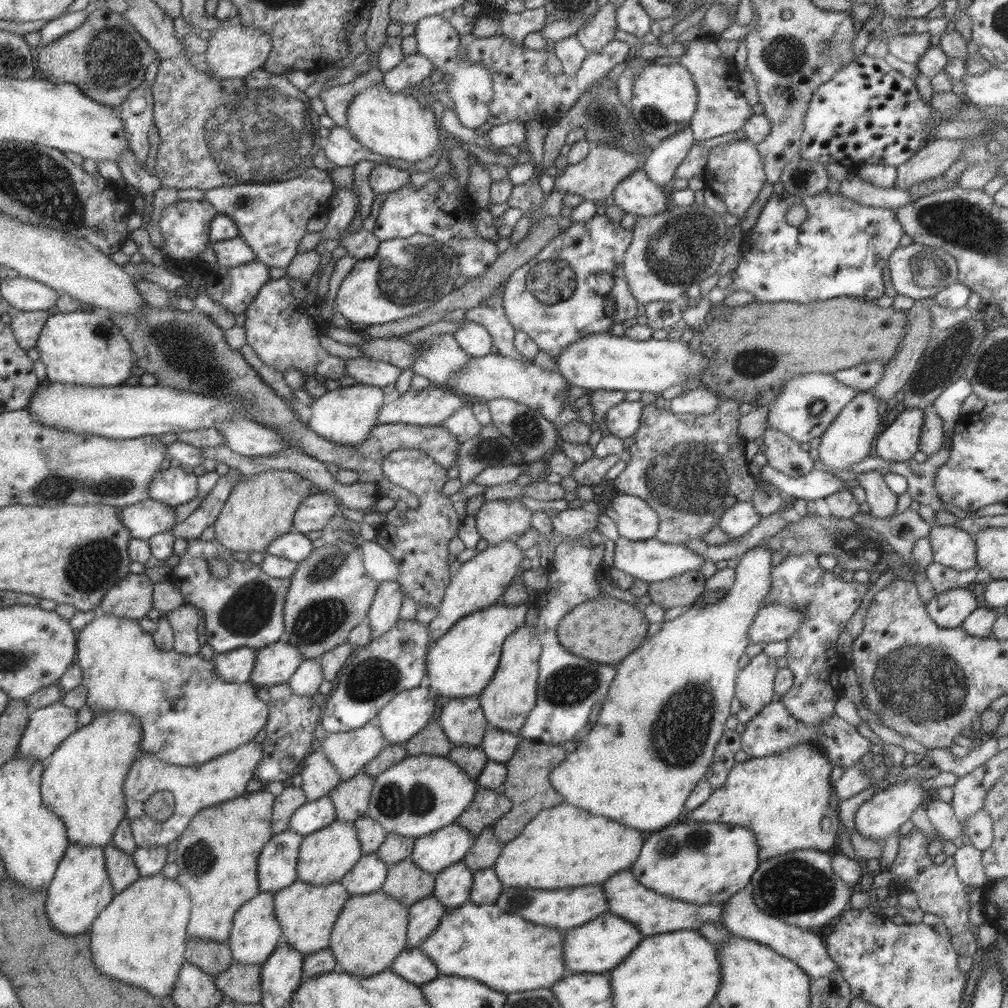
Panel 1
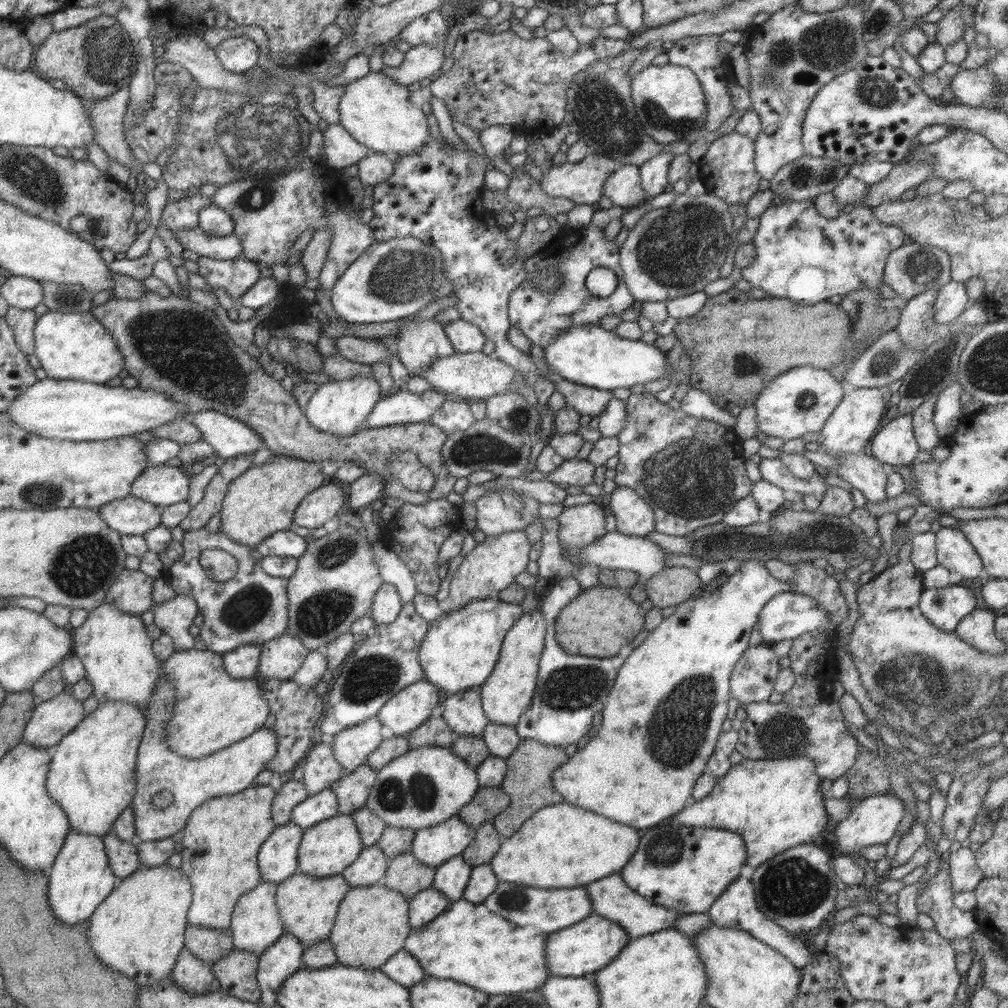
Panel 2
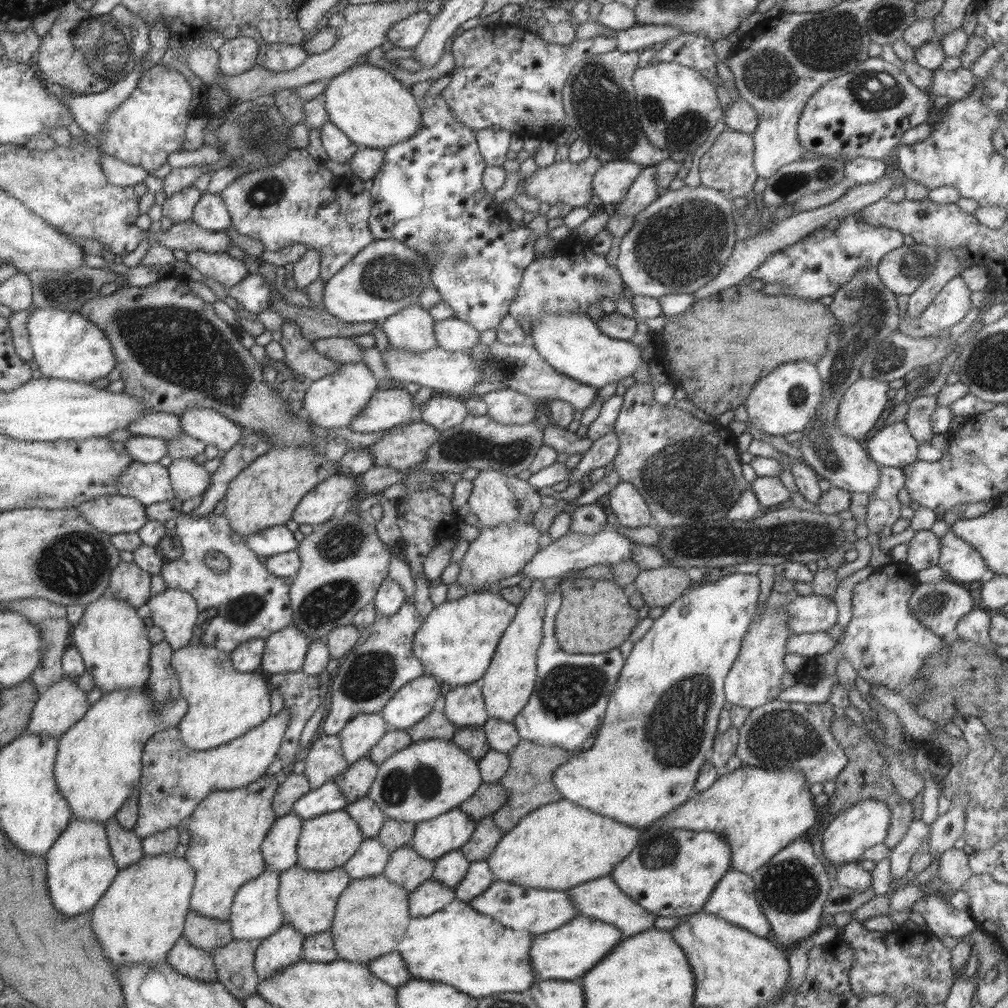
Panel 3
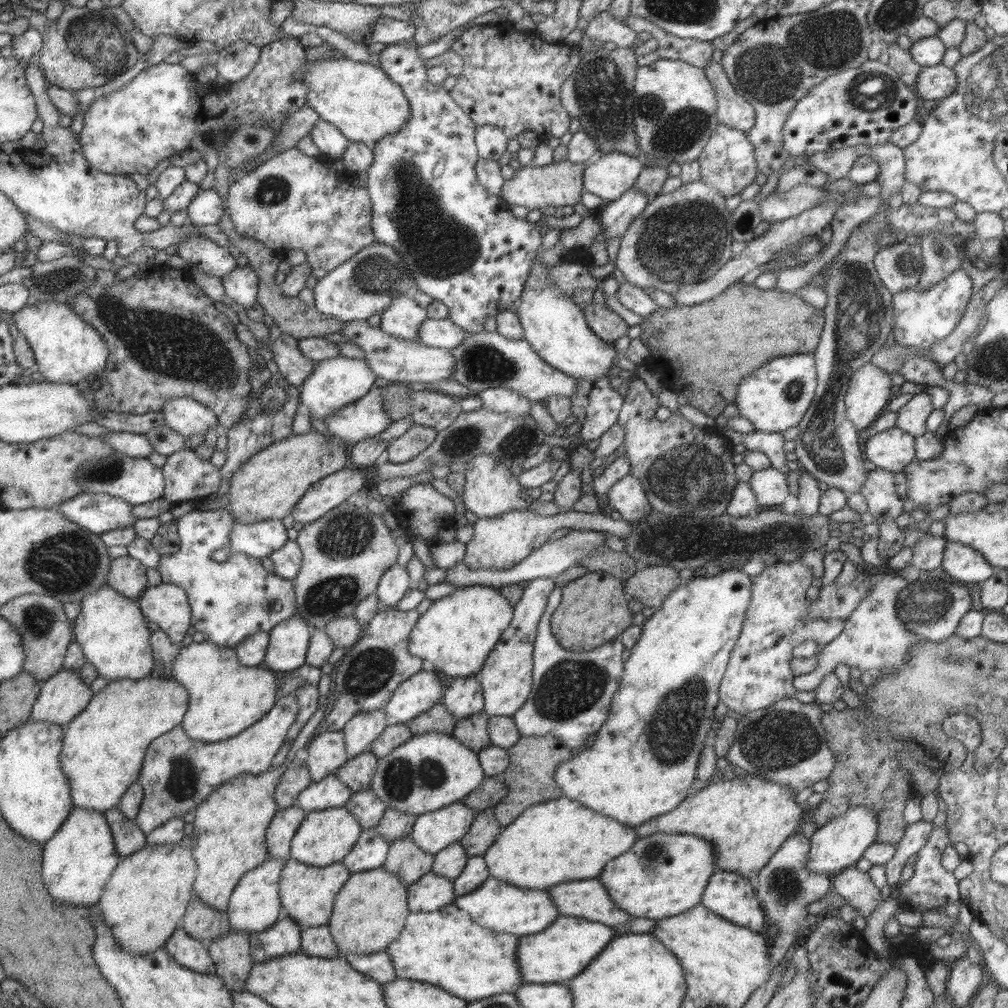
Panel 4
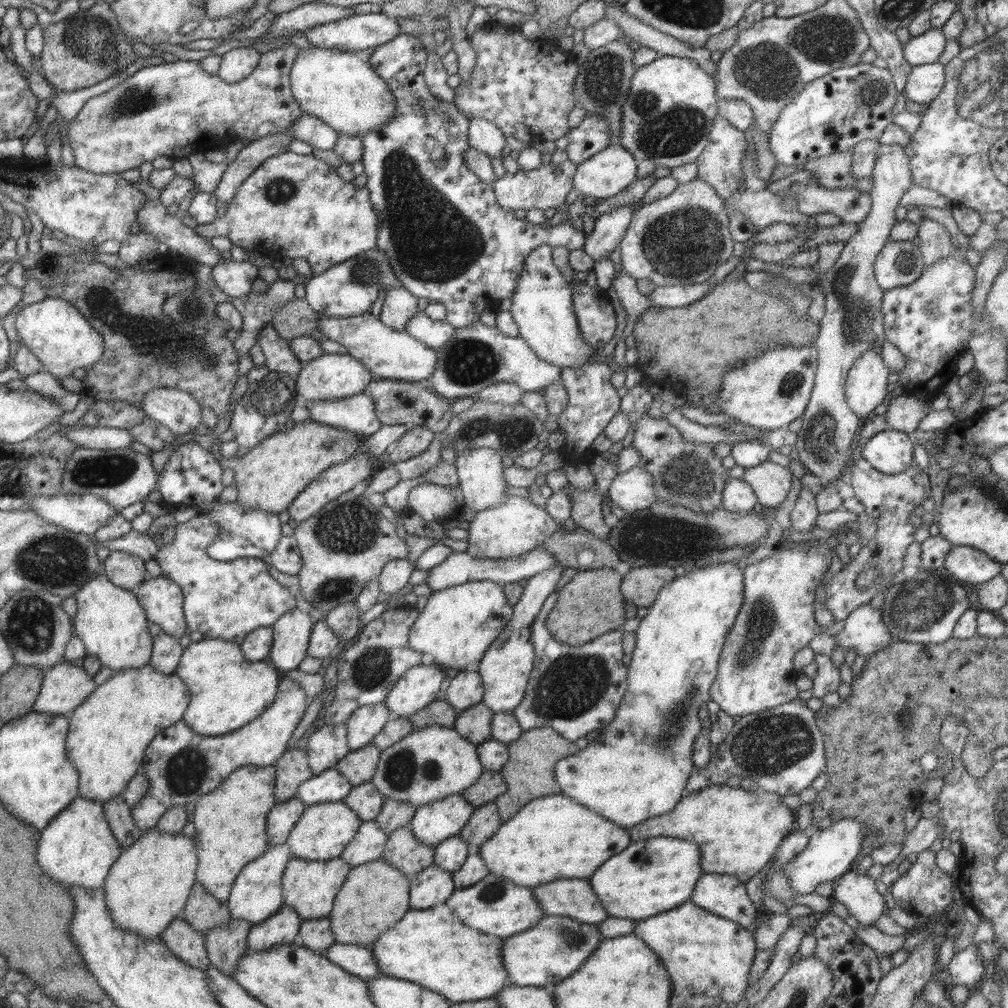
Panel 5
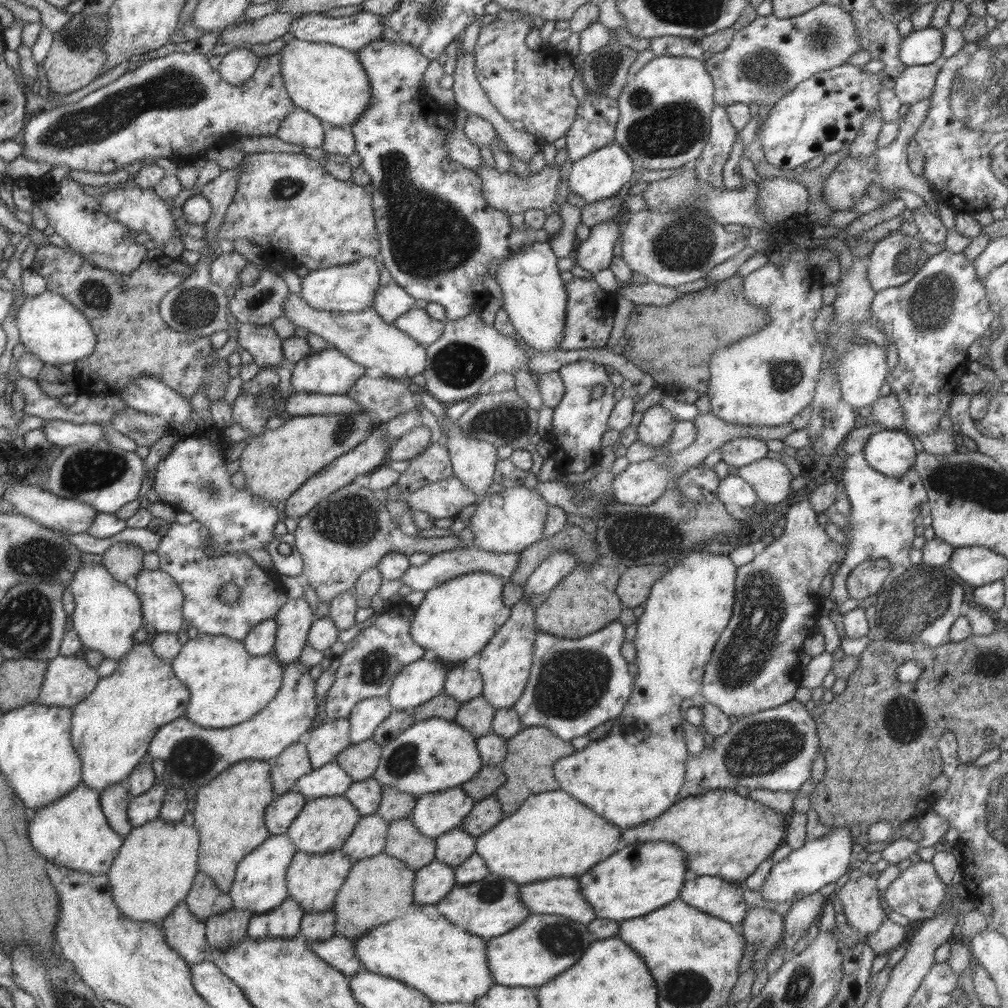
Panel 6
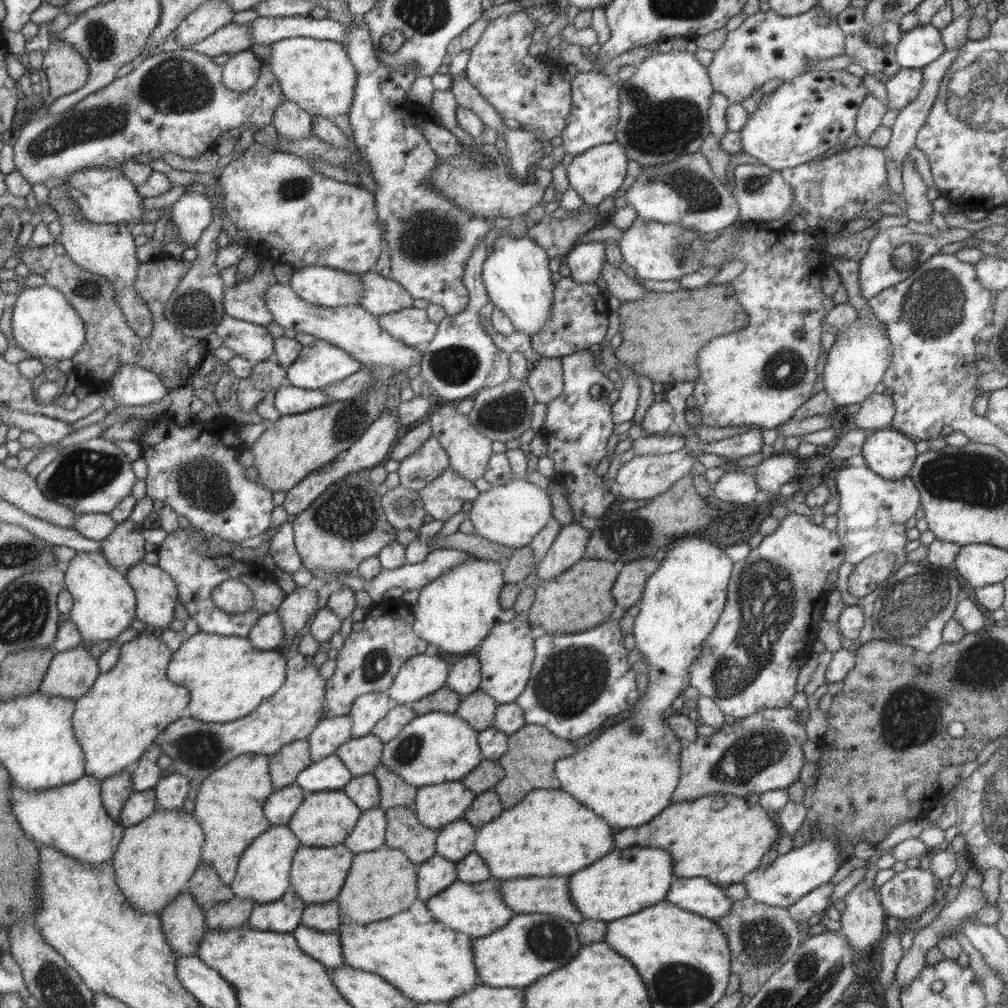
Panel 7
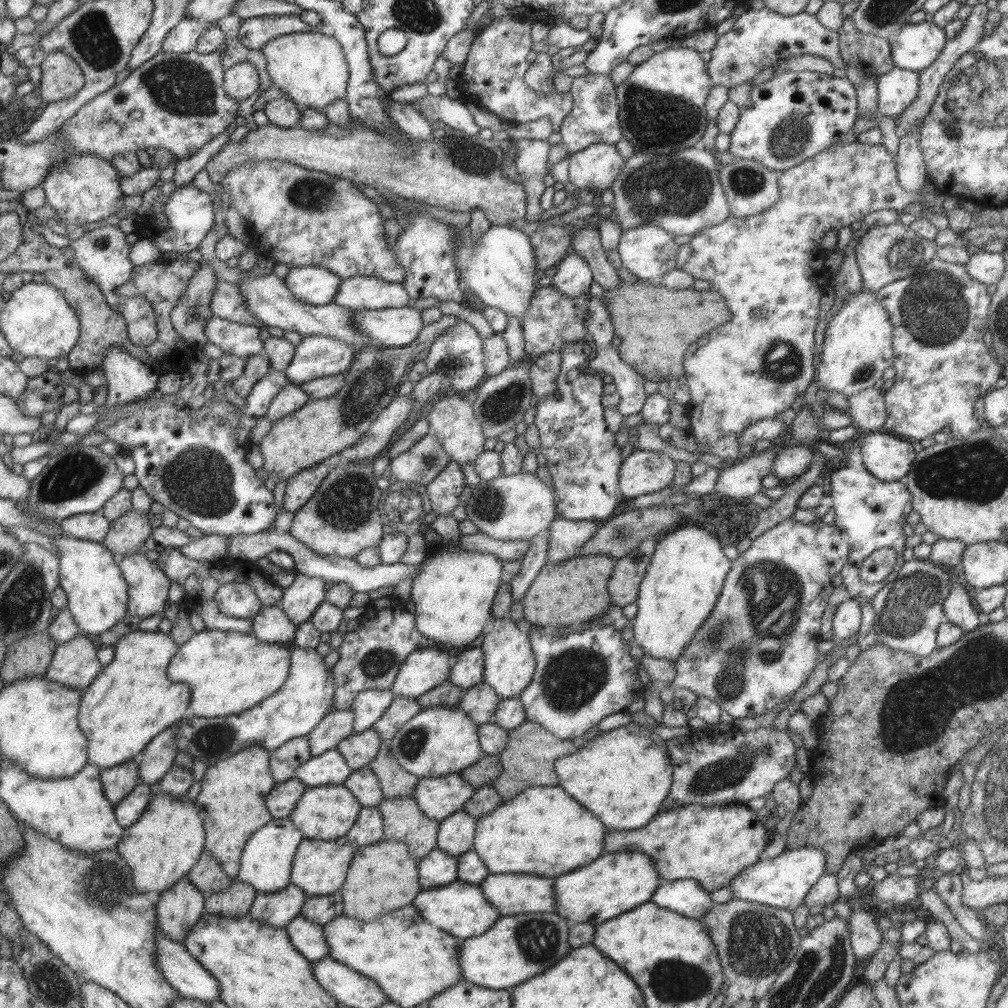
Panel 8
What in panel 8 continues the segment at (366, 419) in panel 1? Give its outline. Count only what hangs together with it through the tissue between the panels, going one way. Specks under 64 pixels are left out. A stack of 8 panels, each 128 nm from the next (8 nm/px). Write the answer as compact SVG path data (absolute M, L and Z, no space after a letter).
M304 336L294 346L294 356L284 374L293 384L333 376L350 368L354 358L351 344L329 336Z

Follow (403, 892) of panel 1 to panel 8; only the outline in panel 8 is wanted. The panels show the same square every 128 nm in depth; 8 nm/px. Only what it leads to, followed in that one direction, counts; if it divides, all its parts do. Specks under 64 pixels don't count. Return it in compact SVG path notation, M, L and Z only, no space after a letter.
M412 796L381 798L376 808L383 819L383 840L406 844L416 860L436 847L438 822L423 816Z

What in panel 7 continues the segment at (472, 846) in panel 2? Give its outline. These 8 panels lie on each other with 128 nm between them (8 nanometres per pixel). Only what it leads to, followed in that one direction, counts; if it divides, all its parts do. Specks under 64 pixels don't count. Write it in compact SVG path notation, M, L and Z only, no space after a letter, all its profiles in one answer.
M490 789L475 795L473 802L465 808L462 818L477 830L483 824L491 822L493 818L499 816L503 810L497 793Z

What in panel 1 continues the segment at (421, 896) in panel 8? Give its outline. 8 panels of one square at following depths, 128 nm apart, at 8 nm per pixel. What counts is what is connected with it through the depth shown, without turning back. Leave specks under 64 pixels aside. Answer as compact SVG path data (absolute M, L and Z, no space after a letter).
M587 885L569 890L541 890L525 888L521 886L503 886L501 894L497 896L495 905L507 914L521 914L525 920L555 928L573 928L581 926L589 920L599 916L601 912L607 912L607 899L601 889L601 885Z

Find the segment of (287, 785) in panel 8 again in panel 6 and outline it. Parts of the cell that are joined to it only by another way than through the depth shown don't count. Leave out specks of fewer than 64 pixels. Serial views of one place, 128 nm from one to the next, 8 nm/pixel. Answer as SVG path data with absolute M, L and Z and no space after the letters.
M296 790L277 795L273 802L265 806L264 824L269 835L286 834L289 824L293 822L295 816L307 799Z

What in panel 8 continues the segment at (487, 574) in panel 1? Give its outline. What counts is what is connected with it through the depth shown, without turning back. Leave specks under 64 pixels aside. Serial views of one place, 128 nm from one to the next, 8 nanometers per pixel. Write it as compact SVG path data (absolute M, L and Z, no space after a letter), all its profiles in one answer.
M523 472L503 474L491 480L481 480L471 488L471 495L463 504L466 519L479 531L497 540L529 540L547 531L557 517L553 491L534 474Z

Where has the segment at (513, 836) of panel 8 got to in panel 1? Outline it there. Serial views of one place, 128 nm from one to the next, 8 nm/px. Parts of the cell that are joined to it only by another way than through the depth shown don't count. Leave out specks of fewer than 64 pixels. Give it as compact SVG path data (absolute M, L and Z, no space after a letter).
M569 804L540 810L513 840L504 843L492 869L503 886L555 890L565 886L599 885L621 870L628 870L641 850L643 836L639 830L621 826L603 816L593 816Z

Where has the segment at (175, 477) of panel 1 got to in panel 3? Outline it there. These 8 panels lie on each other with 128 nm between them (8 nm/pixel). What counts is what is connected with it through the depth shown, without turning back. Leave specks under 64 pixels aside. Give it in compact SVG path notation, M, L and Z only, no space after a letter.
M133 460L117 476L115 485L117 495L133 497L143 506L173 498L167 469L158 462L145 464Z

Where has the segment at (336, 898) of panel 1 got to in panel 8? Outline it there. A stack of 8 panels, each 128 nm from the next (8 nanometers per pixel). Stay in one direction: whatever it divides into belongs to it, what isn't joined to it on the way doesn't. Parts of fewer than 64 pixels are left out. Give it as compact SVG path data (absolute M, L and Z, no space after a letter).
M346 836L335 840L315 840L303 838L297 845L292 858L290 883L301 889L307 897L327 896L340 892L353 858L355 846L347 840Z

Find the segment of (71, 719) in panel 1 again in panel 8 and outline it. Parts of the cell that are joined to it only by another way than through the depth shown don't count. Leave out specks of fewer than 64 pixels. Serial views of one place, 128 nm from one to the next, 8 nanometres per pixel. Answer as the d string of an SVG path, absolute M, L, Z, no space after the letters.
M79 632L73 639L56 644L51 662L43 676L49 682L57 682L67 689L84 692L101 672L102 666L95 653L91 640Z

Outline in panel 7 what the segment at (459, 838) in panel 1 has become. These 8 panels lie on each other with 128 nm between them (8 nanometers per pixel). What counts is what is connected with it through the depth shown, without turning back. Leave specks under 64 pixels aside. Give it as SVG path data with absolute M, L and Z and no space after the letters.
M457 780L429 784L417 788L413 810L423 826L439 831L445 824L462 818L475 795Z

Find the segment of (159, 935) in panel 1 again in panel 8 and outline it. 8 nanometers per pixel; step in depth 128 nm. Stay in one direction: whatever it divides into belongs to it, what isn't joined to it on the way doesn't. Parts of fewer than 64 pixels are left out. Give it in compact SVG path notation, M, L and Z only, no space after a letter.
M153 787L145 810L124 830L115 848L121 860L129 866L137 892L161 893L167 890L179 878L186 876L204 850L204 826L194 800L190 800L187 794L175 798Z

